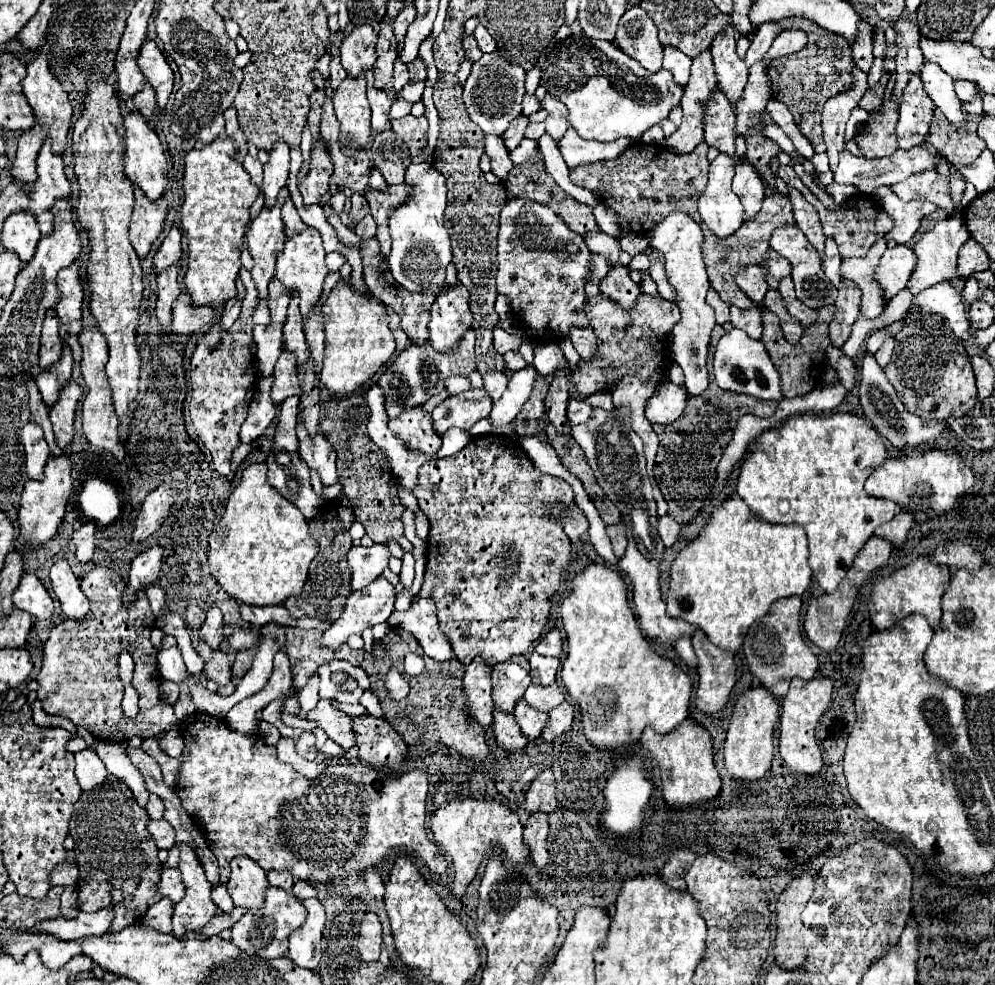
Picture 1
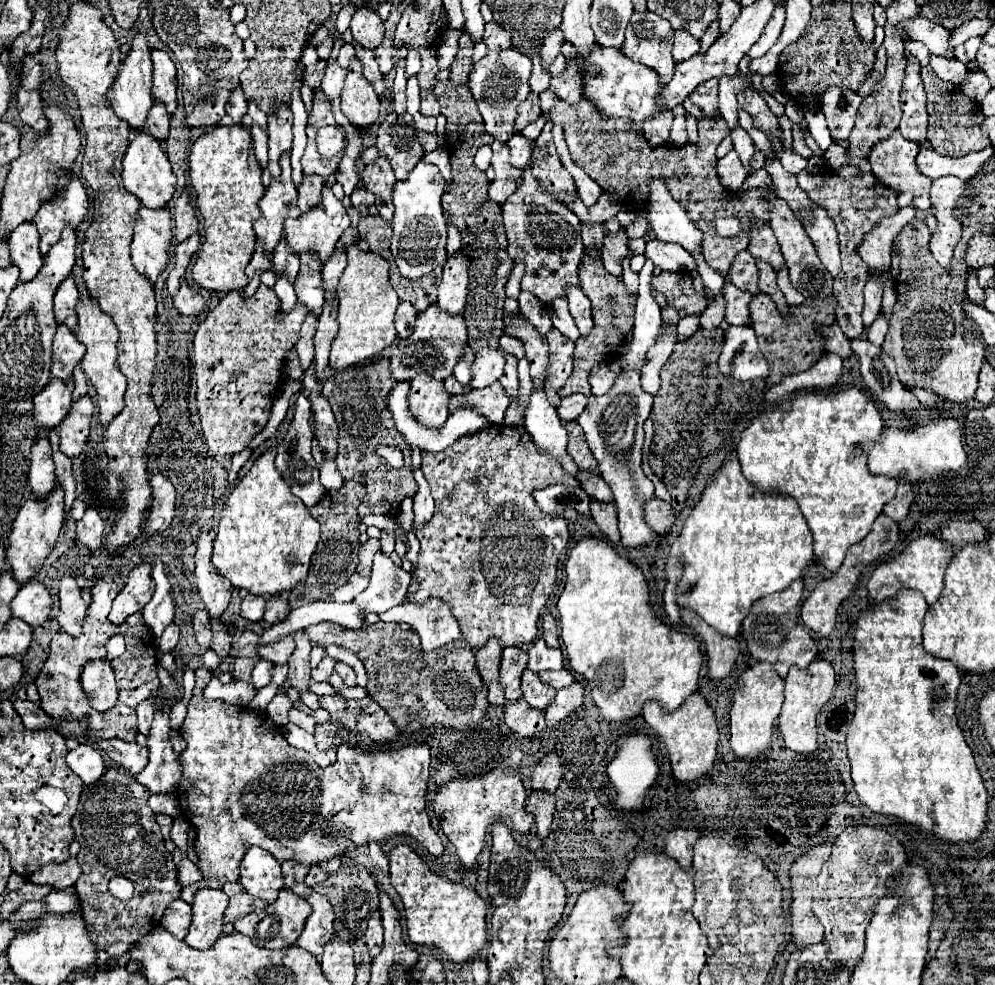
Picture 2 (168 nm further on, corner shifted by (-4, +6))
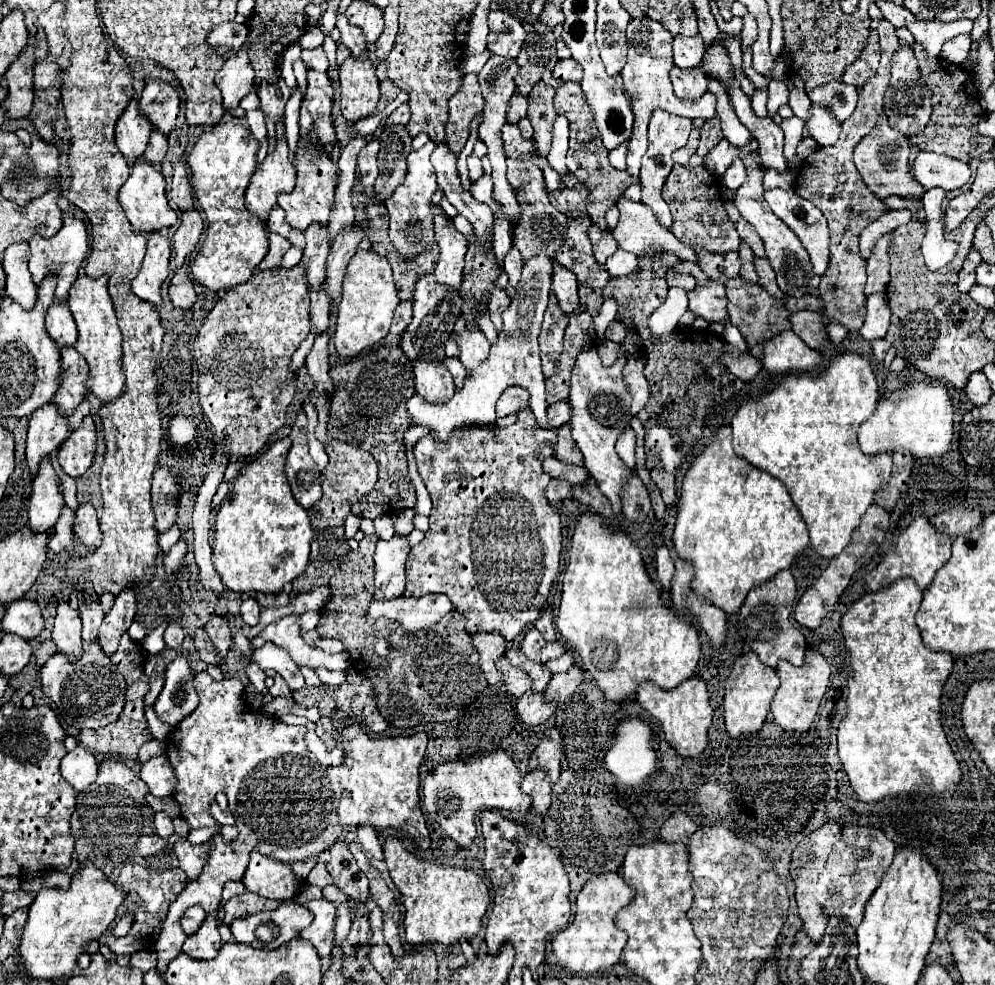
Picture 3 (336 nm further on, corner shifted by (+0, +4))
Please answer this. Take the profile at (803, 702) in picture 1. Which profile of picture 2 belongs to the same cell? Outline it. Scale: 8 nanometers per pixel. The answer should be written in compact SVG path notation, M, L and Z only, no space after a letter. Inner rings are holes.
M813 660L807 668L791 668L785 678L785 702L779 714L779 732L789 750L797 754L811 754L817 750L817 712L831 698L835 686L835 672L831 662Z

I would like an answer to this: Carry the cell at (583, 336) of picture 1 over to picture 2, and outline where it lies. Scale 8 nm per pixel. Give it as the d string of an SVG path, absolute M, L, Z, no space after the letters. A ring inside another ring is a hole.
M569 286L567 288L567 302L569 302L569 312L579 328L581 334L591 332L593 320L591 320L591 302L589 298L581 292L579 286Z

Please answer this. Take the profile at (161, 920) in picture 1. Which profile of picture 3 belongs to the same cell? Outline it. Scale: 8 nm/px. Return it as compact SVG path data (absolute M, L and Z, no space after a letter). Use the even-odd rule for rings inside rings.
M193 906L193 908L185 910L183 918L179 920L179 926L181 926L183 932L189 936L189 934L193 934L193 932L201 926L201 922L205 920L205 914L207 914L207 912L205 912L201 906Z

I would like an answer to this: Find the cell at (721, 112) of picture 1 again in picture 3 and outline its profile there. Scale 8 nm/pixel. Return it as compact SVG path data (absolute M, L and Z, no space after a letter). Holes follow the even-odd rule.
M673 66L671 82L679 100L699 100L707 92L707 78L703 74L697 74L697 68L681 70Z

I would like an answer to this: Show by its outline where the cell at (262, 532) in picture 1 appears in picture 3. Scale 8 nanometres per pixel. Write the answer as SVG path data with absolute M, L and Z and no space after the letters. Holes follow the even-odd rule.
M287 436L269 446L257 460L249 460L247 468L233 480L229 500L217 511L212 561L223 584L233 592L281 592L309 564L313 530L307 510L295 502L283 472L289 446L291 438Z

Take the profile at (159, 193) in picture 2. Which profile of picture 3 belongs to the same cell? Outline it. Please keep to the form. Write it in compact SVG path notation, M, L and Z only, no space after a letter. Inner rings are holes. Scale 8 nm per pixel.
M139 158L131 164L131 176L127 178L127 182L119 190L119 202L121 202L123 210L127 212L127 218L135 230L153 232L153 230L169 228L177 222L177 212L167 202L163 172L157 166L145 162L143 158Z

